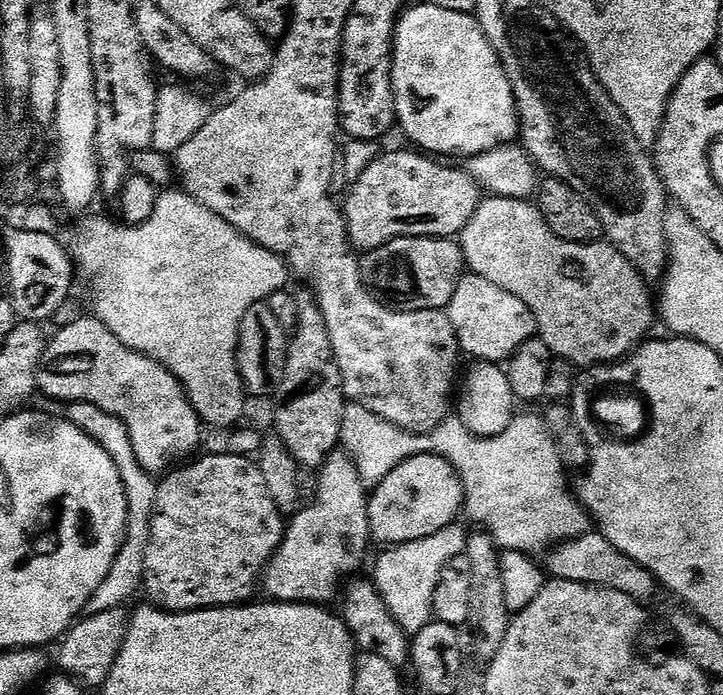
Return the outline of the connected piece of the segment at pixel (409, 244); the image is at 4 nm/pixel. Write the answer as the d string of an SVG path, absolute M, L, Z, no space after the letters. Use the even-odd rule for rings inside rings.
M400 236L394 242L386 242L386 246L378 246L373 252L363 253L360 273L364 276L364 283L373 293L391 307L405 312L435 308L444 310L454 298L454 290L458 290L458 282L466 275L466 263L461 245L455 239L438 236Z

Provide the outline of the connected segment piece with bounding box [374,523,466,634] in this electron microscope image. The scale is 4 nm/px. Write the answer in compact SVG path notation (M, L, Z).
M455 523L438 534L430 534L430 538L385 547L381 551L384 553L377 558L374 583L386 606L390 606L394 622L398 622L404 632L411 634L432 623L434 589L438 586L438 578L442 578L442 566L446 566L450 558L458 558L466 548L466 532L460 527L459 523Z

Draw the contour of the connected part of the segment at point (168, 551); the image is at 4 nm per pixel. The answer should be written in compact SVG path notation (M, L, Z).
M223 455L204 456L201 460L193 459L175 470L169 471L156 485L154 510L150 522L150 546L146 546L146 570L142 588L145 593L148 591L148 596L152 599L149 601L166 612L200 612L204 608L230 608L249 603L255 597L252 595L258 592L258 585L261 583L265 568L272 561L272 556L278 550L278 546L284 541L286 520L280 515L274 498L270 498L270 490L262 478L259 463L246 456Z

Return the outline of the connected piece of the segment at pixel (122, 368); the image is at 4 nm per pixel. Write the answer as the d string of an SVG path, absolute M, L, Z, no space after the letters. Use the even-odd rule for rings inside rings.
M92 314L73 326L72 344L68 344L66 333L57 334L56 352L60 355L56 365L53 368L45 367L40 373L38 392L41 397L49 396L52 400L64 400L63 402L94 402L94 406L106 410L108 414L114 414L130 430L130 440L134 442L134 454L138 454L138 462L142 462L144 469L150 473L167 473L177 462L187 461L193 455L191 452L200 444L202 421L192 403L188 401L188 395L184 393L184 385L170 369L164 368L157 360L134 351L133 348L127 348L101 320Z

